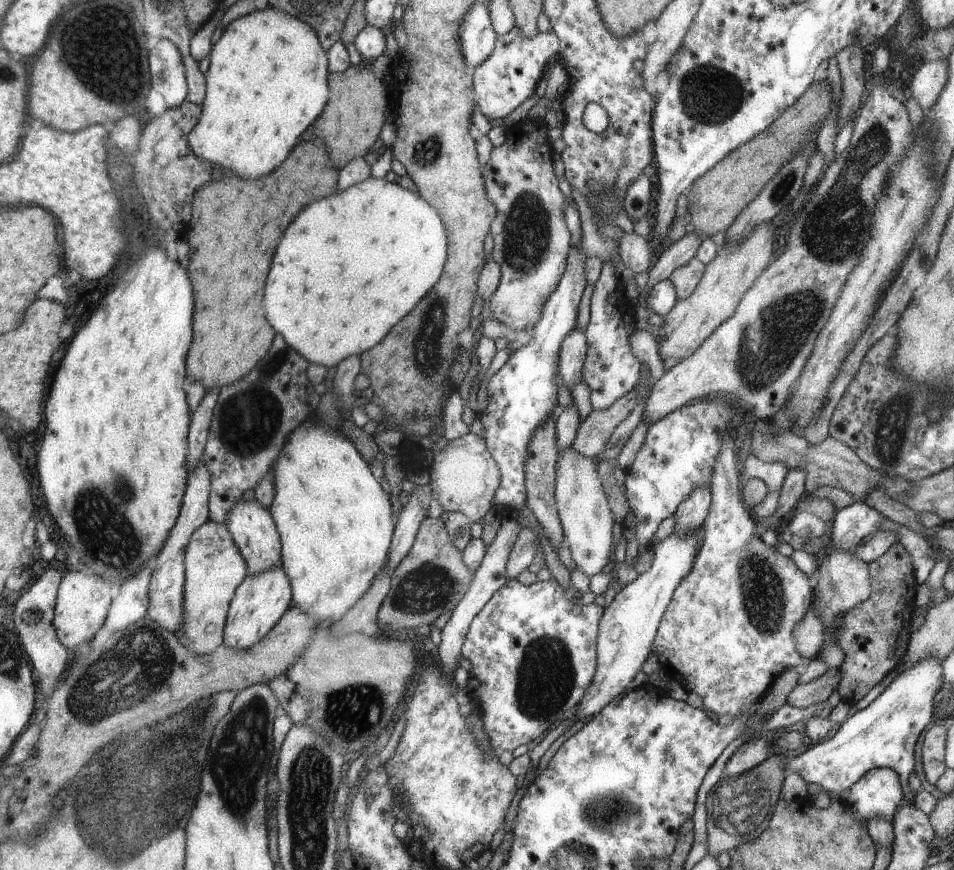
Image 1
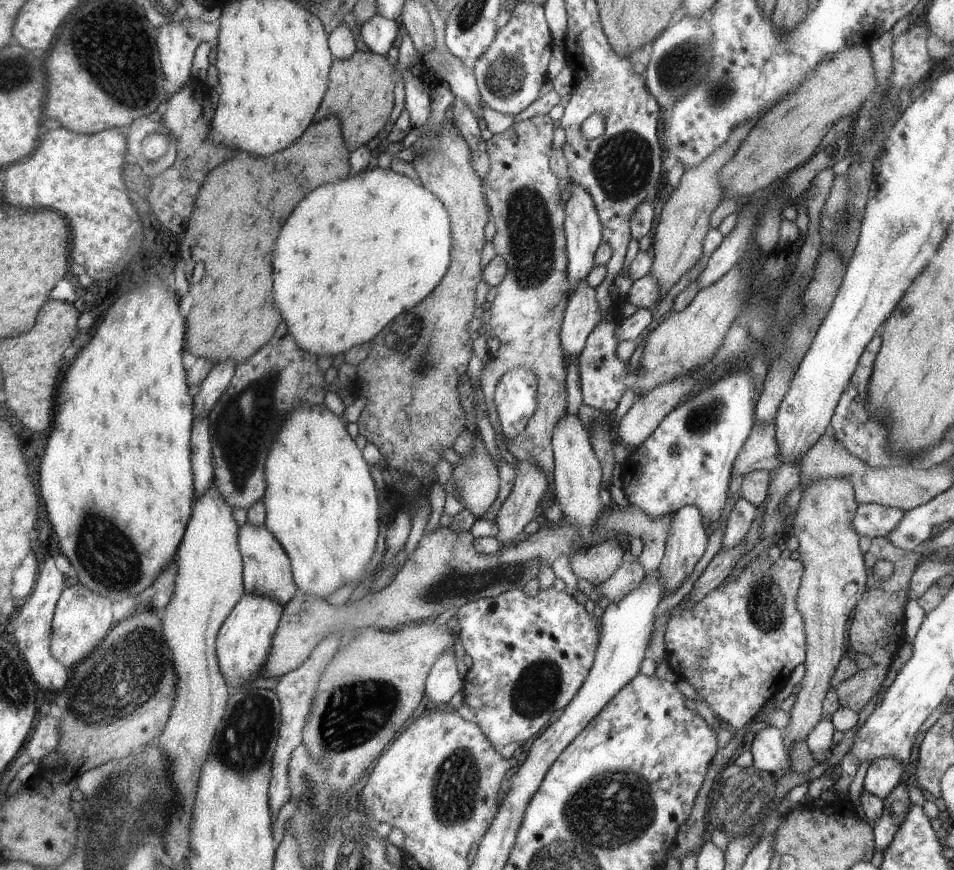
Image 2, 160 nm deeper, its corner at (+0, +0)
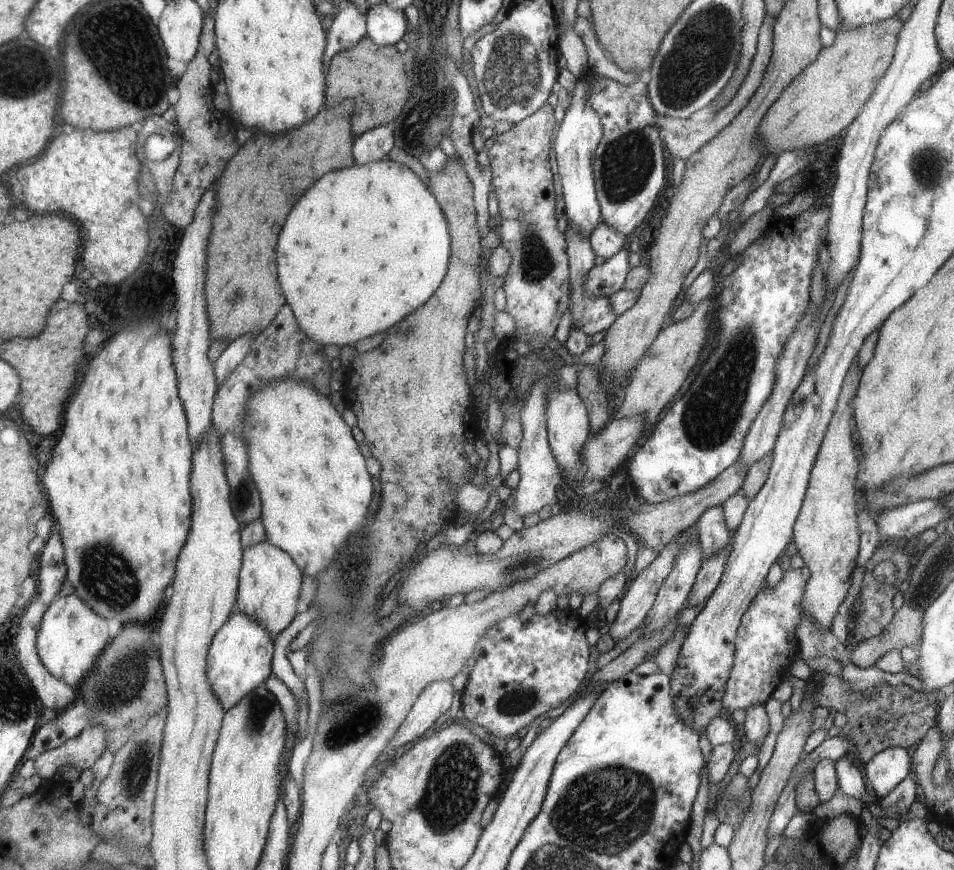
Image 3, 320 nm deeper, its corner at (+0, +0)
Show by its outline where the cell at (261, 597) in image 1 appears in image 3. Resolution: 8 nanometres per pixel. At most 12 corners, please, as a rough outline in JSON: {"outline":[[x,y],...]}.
{"outline":[[239,610],[214,636],[207,671],[225,710],[272,674],[273,638]]}

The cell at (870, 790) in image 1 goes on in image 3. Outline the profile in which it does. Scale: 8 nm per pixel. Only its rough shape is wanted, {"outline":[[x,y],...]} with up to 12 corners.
{"outline":[[890,746],[861,768],[877,798],[909,775],[909,754]]}

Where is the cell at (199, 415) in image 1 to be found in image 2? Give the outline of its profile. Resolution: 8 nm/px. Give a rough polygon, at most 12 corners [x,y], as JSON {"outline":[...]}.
{"outline":[[236,360],[216,364],[194,401],[195,417],[209,415],[229,390]]}

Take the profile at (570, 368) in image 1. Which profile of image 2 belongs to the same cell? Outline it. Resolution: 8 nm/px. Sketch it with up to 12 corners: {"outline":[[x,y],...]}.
{"outline":[[595,289],[569,293],[561,347],[576,359],[602,318]]}

